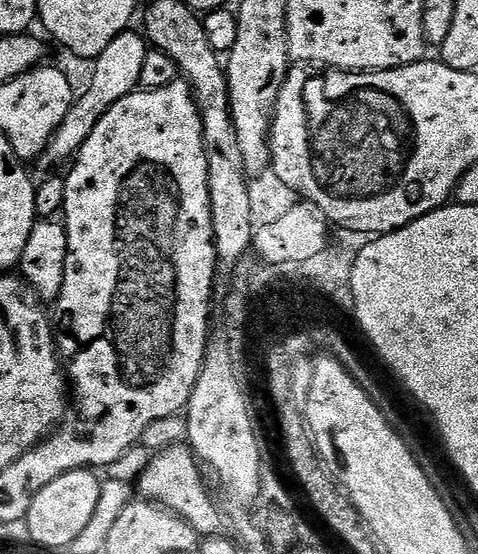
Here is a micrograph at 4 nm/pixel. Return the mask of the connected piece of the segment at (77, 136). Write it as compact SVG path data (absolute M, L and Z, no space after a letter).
M125 30L98 54L92 68L92 81L88 84L88 89L84 93L77 95L72 103L68 105L66 118L56 127L56 132L50 138L46 146L42 160L48 164L64 164L75 157L80 151L81 146L86 142L86 138L98 126L102 114L110 110L114 102L126 98L130 93L140 88L140 79L142 78L142 66L146 63L146 54L149 52L149 45L145 37L139 31Z

